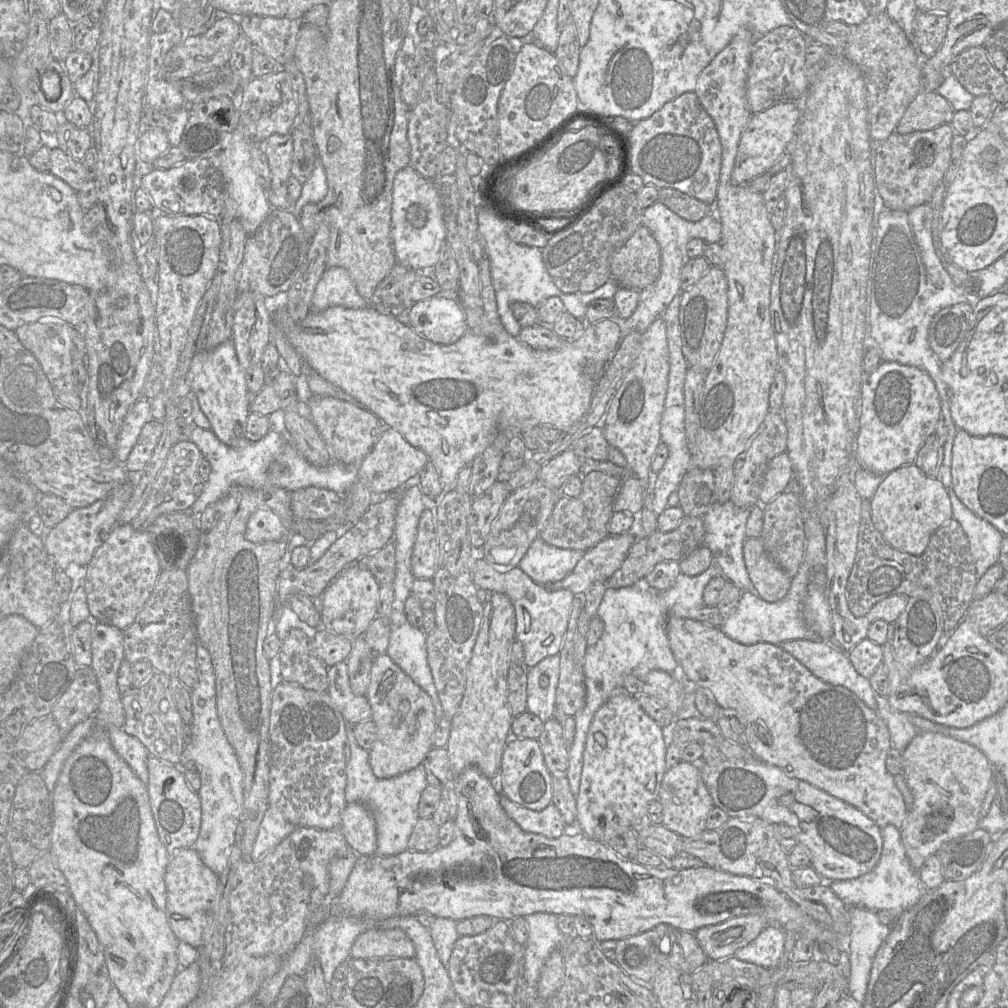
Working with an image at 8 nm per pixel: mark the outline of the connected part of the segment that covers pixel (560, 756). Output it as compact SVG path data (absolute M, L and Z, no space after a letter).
M554 717L550 718L544 724L538 741L552 778L567 776L570 747L565 741L562 723Z

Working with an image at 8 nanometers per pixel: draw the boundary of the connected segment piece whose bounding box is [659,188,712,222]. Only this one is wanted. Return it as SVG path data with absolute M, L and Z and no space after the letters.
M673 188L659 189L659 201L690 222L698 222L712 211L712 206Z

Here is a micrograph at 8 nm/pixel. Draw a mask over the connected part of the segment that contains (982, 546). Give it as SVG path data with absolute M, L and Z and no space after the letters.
M954 489L947 490L953 518L962 526L970 544L979 580L986 571L999 562L1004 535L991 523L969 510L957 497Z

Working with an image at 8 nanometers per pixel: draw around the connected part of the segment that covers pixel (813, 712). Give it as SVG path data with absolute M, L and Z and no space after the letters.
M673 615L669 616L667 620L666 632L673 656L678 663L679 675L682 675L693 688L703 687L709 689L714 695L717 704L722 709L733 709L738 713L739 720L746 728L744 734L746 747L748 747L758 760L776 766L788 777L806 781L818 789L856 807L880 828L887 825L894 825L899 830L902 828L908 816L908 809L906 808L901 792L895 785L894 776L886 770L886 757L891 748L890 733L876 711L868 708L861 699L847 688L827 684L815 677L797 659L778 645L771 643L742 645L727 637L721 628L707 625L695 619L680 618Z

